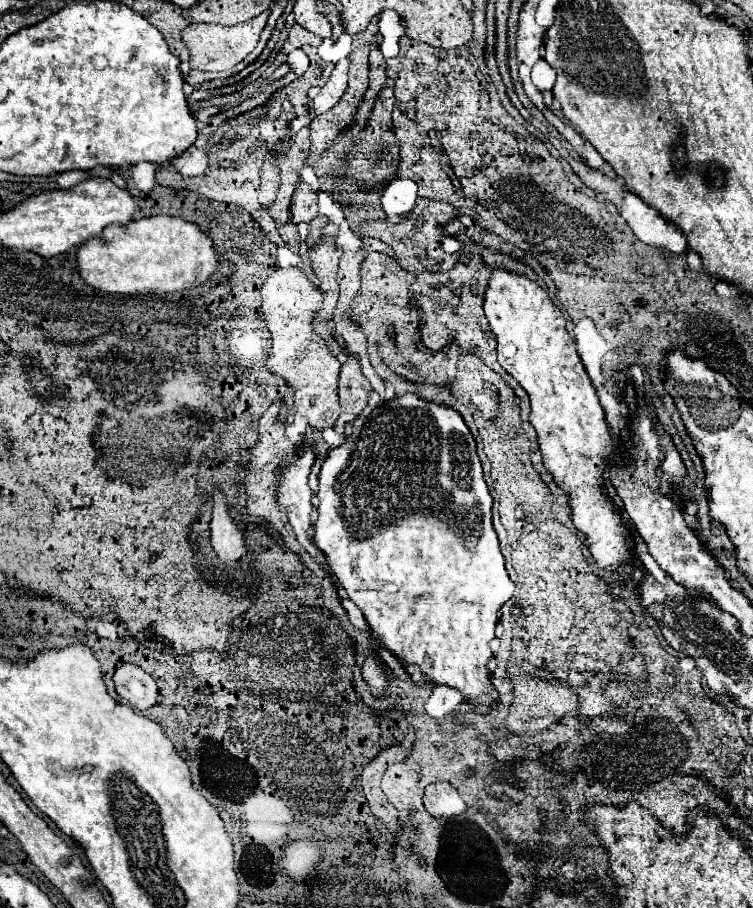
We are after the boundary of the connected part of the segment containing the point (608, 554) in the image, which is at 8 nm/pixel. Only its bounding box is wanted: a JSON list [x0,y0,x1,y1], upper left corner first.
[484,268,634,580]

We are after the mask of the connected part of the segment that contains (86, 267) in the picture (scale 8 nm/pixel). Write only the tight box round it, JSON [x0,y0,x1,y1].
[76,216,216,294]

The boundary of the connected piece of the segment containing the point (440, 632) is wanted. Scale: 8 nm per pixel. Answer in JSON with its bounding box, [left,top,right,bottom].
[314,394,514,714]

